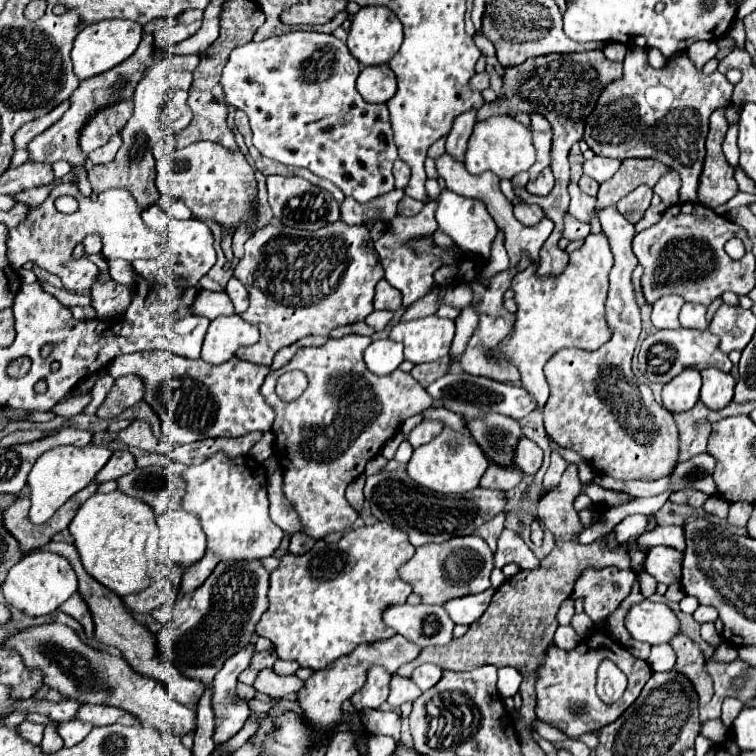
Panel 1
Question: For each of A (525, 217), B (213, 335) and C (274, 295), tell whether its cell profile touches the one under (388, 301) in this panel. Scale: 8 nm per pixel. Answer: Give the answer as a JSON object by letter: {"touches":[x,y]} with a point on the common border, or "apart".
{"A":"apart","B":"apart","C":{"touches":[374,293]}}

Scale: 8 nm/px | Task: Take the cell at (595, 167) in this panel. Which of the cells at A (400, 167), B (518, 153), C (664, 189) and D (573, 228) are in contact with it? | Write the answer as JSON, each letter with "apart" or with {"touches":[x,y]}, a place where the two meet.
{"A":"apart","B":"apart","C":"apart","D":"apart"}

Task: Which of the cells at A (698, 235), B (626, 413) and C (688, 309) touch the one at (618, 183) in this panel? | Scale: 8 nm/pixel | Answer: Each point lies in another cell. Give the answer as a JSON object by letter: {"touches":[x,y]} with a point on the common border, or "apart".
{"A":"apart","B":{"touches":[600,209]},"C":"apart"}

